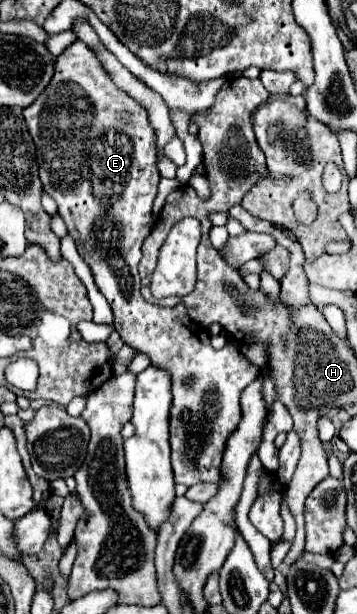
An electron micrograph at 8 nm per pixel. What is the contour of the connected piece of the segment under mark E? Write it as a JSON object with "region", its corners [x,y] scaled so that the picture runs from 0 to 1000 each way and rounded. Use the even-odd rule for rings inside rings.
{"region":[[[213,67],[202,70],[196,77],[171,86],[168,93],[157,96],[157,119],[140,132],[140,138],[123,145],[123,151],[84,171],[67,178],[67,194],[73,194],[73,204],[78,204],[78,213],[84,220],[95,223],[95,236],[101,236],[101,262],[106,262],[106,272],[112,272],[112,295],[123,301],[123,311],[162,331],[162,347],[168,353],[179,357],[202,357],[207,366],[213,366],[213,376],[218,383],[207,386],[213,389],[213,402],[218,402],[218,412],[241,422],[241,428],[252,432],[258,438],[258,448],[263,448],[263,458],[280,471],[280,477],[303,487],[314,507],[319,507],[319,536],[336,542],[342,555],[370,562],[387,575],[415,575],[426,591],[431,594],[448,594],[459,601],[476,604],[476,614],[482,614],[482,640],[487,640],[487,653],[482,653],[482,669],[476,669],[476,728],[482,728],[482,764],[487,764],[487,783],[493,787],[510,787],[521,793],[538,793],[549,787],[605,787],[611,777],[616,777],[616,744],[622,744],[622,735],[627,735],[627,725],[633,725],[633,715],[639,708],[661,699],[667,686],[672,686],[672,660],[667,660],[667,650],[672,650],[672,640],[678,634],[711,621],[723,611],[728,611],[728,598],[711,594],[667,565],[655,565],[650,559],[639,559],[622,572],[605,572],[588,559],[588,546],[577,536],[566,536],[555,526],[543,526],[527,510],[521,510],[521,500],[515,497],[493,497],[493,500],[448,500],[448,497],[426,497],[415,493],[398,480],[392,480],[392,448],[387,448],[387,428],[392,428],[392,399],[403,393],[403,386],[426,376],[426,366],[431,366],[431,353],[426,353],[426,331],[431,331],[431,321],[437,321],[437,305],[443,305],[443,295],[448,295],[448,285],[443,285],[443,275],[437,275],[437,220],[426,213],[426,204],[415,200],[415,181],[403,181],[403,174],[392,174],[392,168],[375,171],[375,161],[359,158],[359,171],[353,171],[353,151],[336,148],[319,135],[314,135],[314,125],[303,122],[303,116],[291,116],[286,103],[269,96],[269,86],[230,67]],[[319,181],[364,181],[370,184],[370,197],[359,204],[336,204],[325,194],[319,194]]]}

